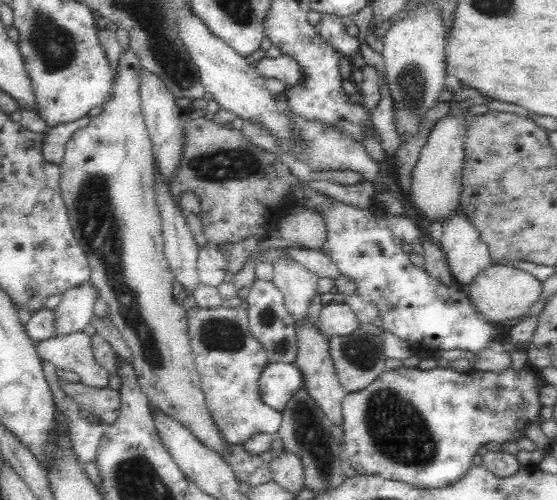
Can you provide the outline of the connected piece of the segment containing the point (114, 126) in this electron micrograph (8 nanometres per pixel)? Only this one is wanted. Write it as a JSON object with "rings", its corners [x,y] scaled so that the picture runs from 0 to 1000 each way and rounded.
{"rings":[[[233,94],[221,100],[206,138],[205,166],[183,220],[162,238],[158,250],[136,258],[117,290],[115,314],[106,330],[111,404],[118,412],[135,480],[158,520],[162,560],[172,572],[176,594],[192,606],[194,634],[235,698],[239,736],[257,786],[269,806],[329,848],[368,894],[391,908],[409,908],[411,888],[390,862],[359,776],[359,748],[352,740],[336,664],[334,624],[309,590],[312,556],[296,516],[287,420],[278,400],[275,298],[253,216],[251,156],[259,138],[251,116]]]}

